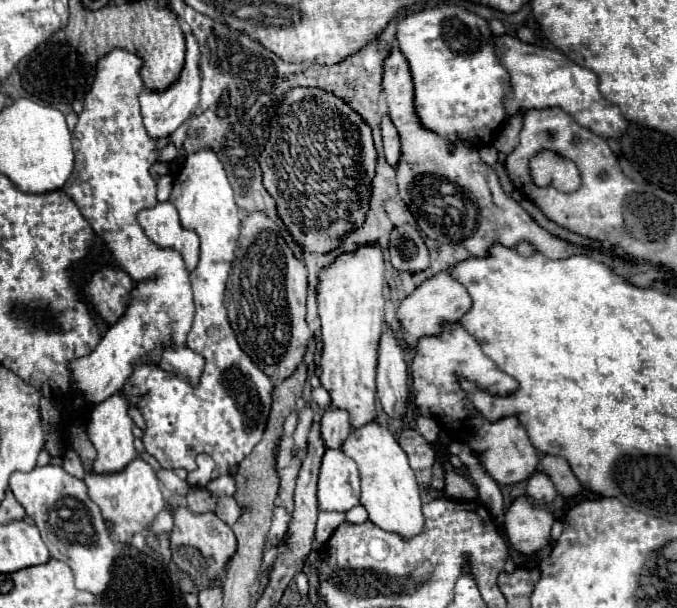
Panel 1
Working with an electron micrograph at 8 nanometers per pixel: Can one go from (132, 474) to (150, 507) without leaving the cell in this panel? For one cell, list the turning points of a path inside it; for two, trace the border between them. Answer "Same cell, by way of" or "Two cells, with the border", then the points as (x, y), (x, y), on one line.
Same cell, by way of (129, 501)

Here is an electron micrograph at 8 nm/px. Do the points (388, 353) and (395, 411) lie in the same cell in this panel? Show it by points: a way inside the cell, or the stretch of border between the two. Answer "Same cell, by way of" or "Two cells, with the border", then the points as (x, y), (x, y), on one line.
Same cell, by way of (399, 404)

